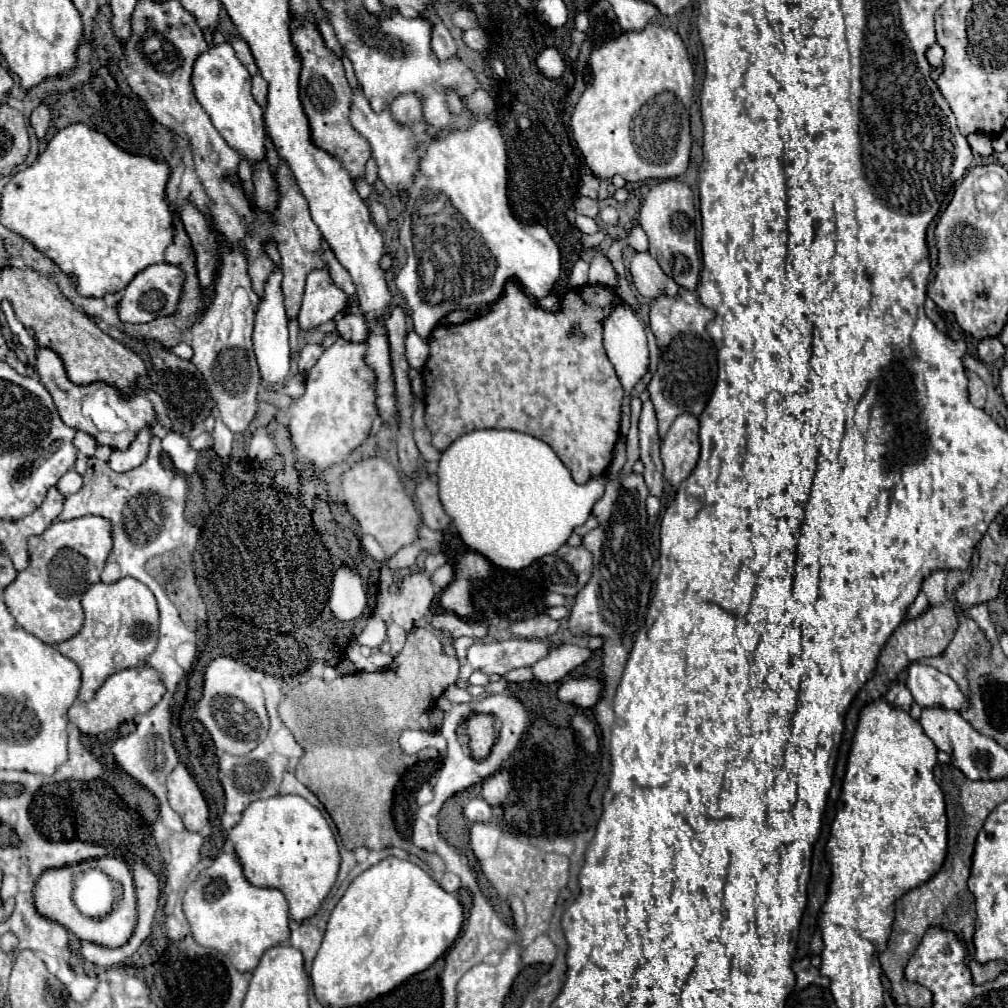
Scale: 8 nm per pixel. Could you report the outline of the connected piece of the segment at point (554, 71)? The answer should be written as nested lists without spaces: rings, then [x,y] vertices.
[[[555,47],[545,49],[545,51],[541,53],[541,57],[537,59],[537,65],[539,65],[539,69],[541,69],[547,77],[551,77],[551,79],[561,77],[561,73],[563,73],[563,69],[565,69],[565,63],[563,63],[563,59],[561,59],[561,55],[559,55],[559,51],[557,51]]]

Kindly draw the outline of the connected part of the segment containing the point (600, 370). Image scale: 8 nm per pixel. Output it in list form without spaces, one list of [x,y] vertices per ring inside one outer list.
[[[509,283],[505,287],[503,297],[485,315],[479,315],[477,319],[473,319],[469,323],[461,323],[461,325],[437,325],[431,331],[431,335],[427,337],[427,343],[429,343],[429,359],[425,361],[425,365],[421,369],[421,377],[423,377],[423,383],[425,383],[425,389],[423,389],[425,427],[427,427],[427,431],[431,431],[431,435],[433,435],[433,441],[431,443],[433,443],[433,447],[437,451],[445,451],[457,437],[461,437],[461,435],[465,435],[469,431],[475,431],[475,429],[515,429],[515,431],[533,435],[533,437],[545,441],[549,447],[553,447],[553,451],[557,453],[557,457],[569,467],[575,483],[585,485],[589,479],[603,475],[603,471],[611,463],[611,451],[613,451],[613,445],[615,445],[615,441],[619,437],[623,387],[621,387],[619,377],[615,375],[615,369],[613,369],[609,357],[605,355],[601,323],[603,323],[605,315],[609,315],[609,311],[613,311],[613,305],[619,303],[619,299],[607,287],[605,289],[603,287],[583,287],[583,289],[569,291],[561,301],[563,301],[561,303],[561,307],[563,307],[561,311],[547,313],[547,311],[535,307],[533,305],[533,299],[517,283]]]

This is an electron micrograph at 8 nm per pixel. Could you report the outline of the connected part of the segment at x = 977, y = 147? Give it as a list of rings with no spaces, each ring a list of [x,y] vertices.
[[[975,131],[971,135],[967,135],[967,141],[973,149],[973,153],[979,153],[983,157],[989,157],[993,153],[993,147],[991,147],[991,139],[987,133],[981,133],[981,131]]]

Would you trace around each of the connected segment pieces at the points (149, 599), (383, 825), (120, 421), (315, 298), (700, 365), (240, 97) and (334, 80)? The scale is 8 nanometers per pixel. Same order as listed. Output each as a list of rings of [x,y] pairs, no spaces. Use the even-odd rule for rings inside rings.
[[[133,577],[119,579],[113,585],[95,583],[83,593],[81,599],[85,611],[83,629],[65,643],[57,645],[57,651],[69,657],[81,671],[83,681],[79,689],[79,701],[91,701],[95,691],[105,679],[121,669],[139,667],[157,647],[159,635],[159,611],[153,593]]]
[[[417,627],[405,647],[395,657],[397,667],[391,671],[379,671],[379,673],[353,673],[353,675],[339,675],[335,681],[325,683],[321,677],[313,677],[293,689],[289,689],[279,703],[279,717],[285,723],[285,727],[293,733],[295,741],[301,745],[305,755],[301,757],[295,777],[317,795],[317,799],[323,803],[327,813],[331,815],[333,823],[339,829],[343,847],[353,851],[357,847],[367,847],[373,851],[381,851],[385,847],[401,847],[407,853],[419,857],[425,861],[435,873],[441,873],[445,869],[439,855],[427,853],[413,843],[399,837],[395,831],[395,823],[391,817],[391,799],[393,789],[401,777],[401,773],[409,767],[409,763],[417,763],[417,755],[405,755],[399,749],[399,735],[405,729],[417,729],[417,719],[429,711],[435,705],[435,699],[441,697],[441,693],[457,681],[459,677],[459,661],[455,657],[449,657],[441,653],[441,639],[427,627]]]
[[[37,349],[35,373],[51,393],[63,423],[73,429],[81,429],[89,433],[97,441],[97,445],[107,445],[111,449],[125,451],[143,427],[149,427],[155,423],[155,409],[145,393],[123,395],[117,387],[109,383],[75,385],[67,379],[67,373],[63,369],[59,355],[53,353],[51,349]]]
[[[327,269],[311,271],[307,275],[307,287],[297,316],[300,328],[311,331],[330,321],[339,311],[345,311],[347,301],[349,297],[331,281]]]
[[[679,289],[675,297],[659,295],[649,305],[651,331],[657,337],[661,357],[647,391],[655,405],[661,439],[677,415],[691,413],[699,417],[713,393],[717,381],[717,351],[711,351],[711,337],[705,331],[705,325],[713,317],[715,313],[687,289]]]
[[[229,43],[211,47],[207,53],[199,55],[193,67],[193,89],[201,107],[211,117],[215,129],[223,139],[249,163],[261,161],[265,157],[265,123],[263,109],[255,103],[251,95],[251,75],[245,65],[237,59],[235,49]]]
[[[303,23],[299,29],[293,31],[291,43],[301,59],[301,79],[299,79],[299,99],[303,103],[303,111],[309,119],[309,129],[311,129],[311,141],[333,155],[335,159],[341,161],[341,165],[349,171],[351,179],[357,181],[359,177],[365,175],[365,163],[371,157],[371,147],[353,131],[349,123],[349,113],[351,113],[351,87],[345,79],[345,69],[337,55],[329,51],[321,39],[319,29],[313,23]],[[345,101],[347,101],[347,111],[345,111]]]

